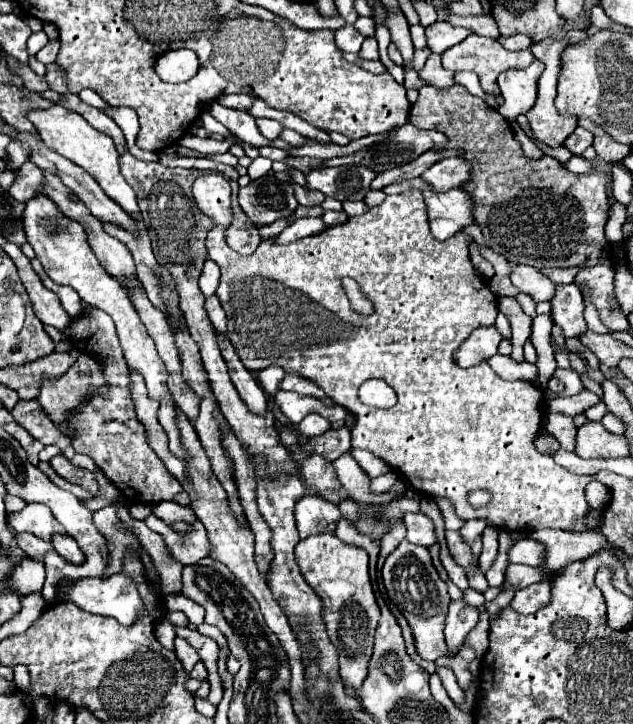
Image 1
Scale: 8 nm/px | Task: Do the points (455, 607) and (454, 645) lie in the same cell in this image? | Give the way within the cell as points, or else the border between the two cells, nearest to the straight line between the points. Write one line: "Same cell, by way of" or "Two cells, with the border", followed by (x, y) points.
Same cell, by way of (452, 626)

